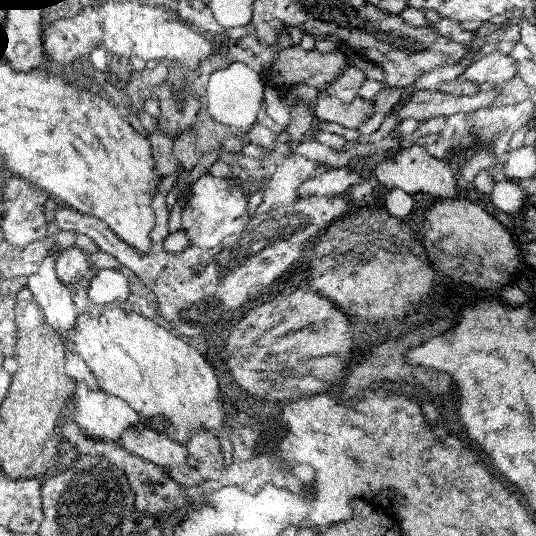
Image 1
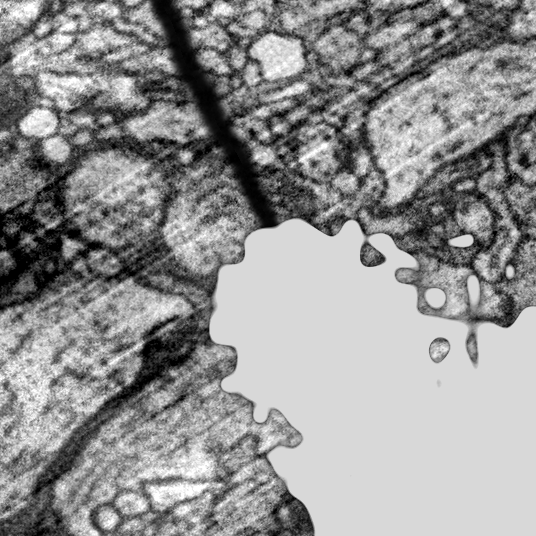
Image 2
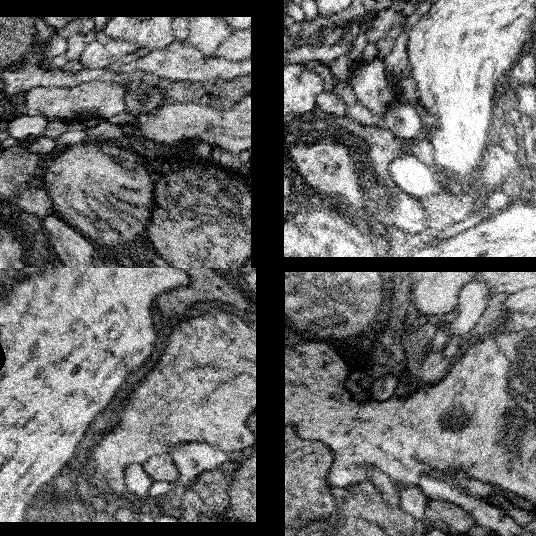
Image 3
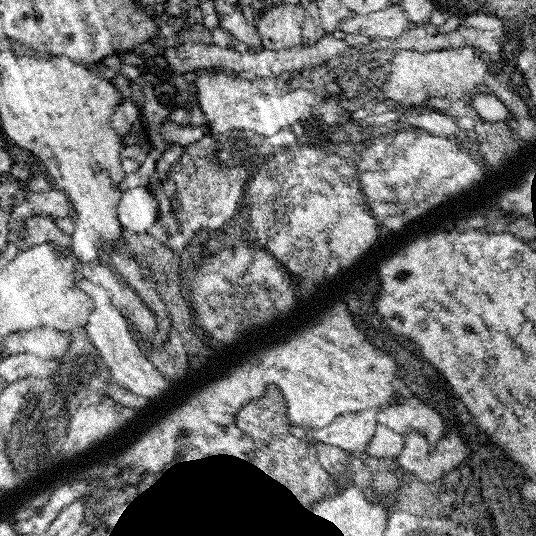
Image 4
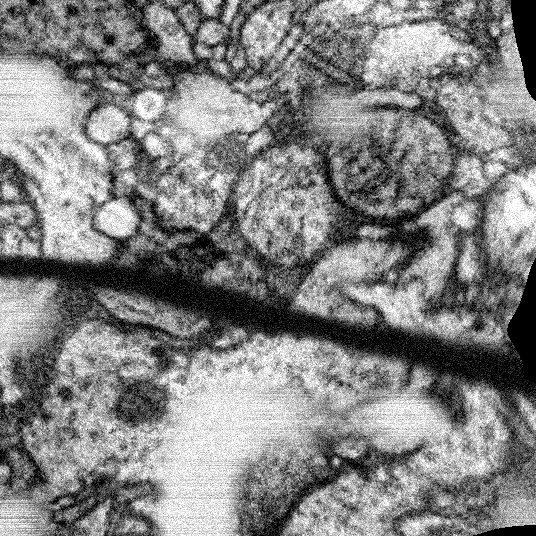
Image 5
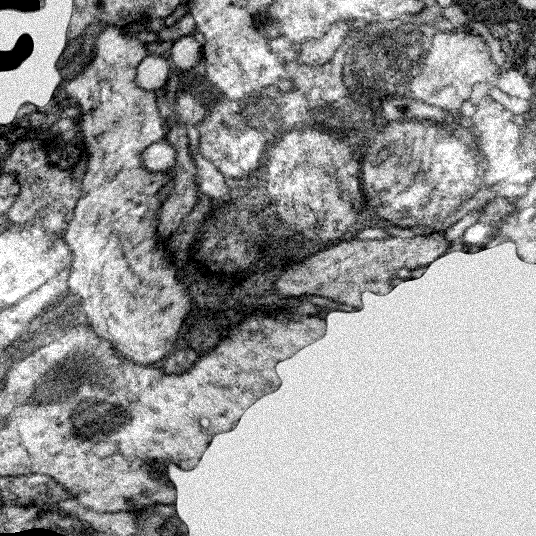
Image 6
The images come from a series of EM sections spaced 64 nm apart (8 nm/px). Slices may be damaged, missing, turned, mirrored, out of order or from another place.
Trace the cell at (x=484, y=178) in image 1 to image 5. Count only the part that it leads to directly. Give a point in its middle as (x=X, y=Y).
(x=376, y=97)

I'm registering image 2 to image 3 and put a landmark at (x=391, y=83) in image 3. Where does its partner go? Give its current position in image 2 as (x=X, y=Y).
(x=341, y=149)

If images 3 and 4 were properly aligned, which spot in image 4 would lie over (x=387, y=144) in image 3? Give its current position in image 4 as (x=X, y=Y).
(x=149, y=179)

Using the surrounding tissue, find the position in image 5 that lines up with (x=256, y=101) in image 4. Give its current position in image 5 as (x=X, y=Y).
(x=242, y=109)

